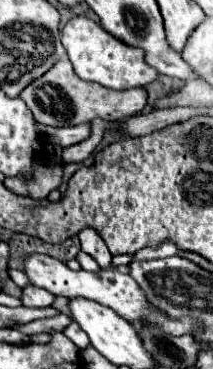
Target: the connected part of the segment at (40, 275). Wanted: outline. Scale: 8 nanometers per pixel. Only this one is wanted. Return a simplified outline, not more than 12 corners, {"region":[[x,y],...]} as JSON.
{"region":[[30,253],[24,273],[52,295],[86,297],[130,323],[188,335],[192,319],[152,307],[138,283],[112,267],[72,271]]}

